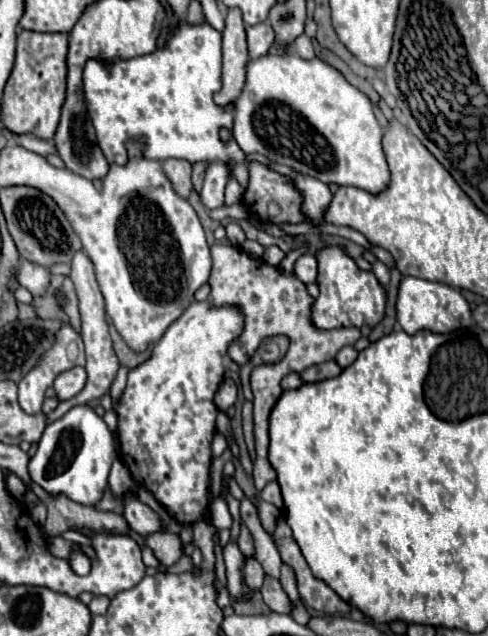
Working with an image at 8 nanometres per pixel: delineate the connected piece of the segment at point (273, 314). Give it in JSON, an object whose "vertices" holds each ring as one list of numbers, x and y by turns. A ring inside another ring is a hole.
{"vertices":[[213,245,211,247,211,259,213,259,213,269,209,275,209,299,213,307,239,307,239,311,245,317,243,333,231,341,229,345,229,357,243,365,253,357,253,351,257,351,261,339,273,337,273,335,285,335,289,337,289,351,285,357,277,363,265,363,257,365,251,373,251,391,253,391,253,415,255,415,255,487,261,491,269,481,275,479,275,471,267,461,267,447,269,447,269,435,267,435,267,417,281,395,281,377,287,375,289,371,301,373,305,367,323,363,329,359,335,359,337,351,341,347,355,345,357,339,361,337,361,331,357,327,349,329,333,329,333,331,317,331,309,323,309,307,313,303,313,297,307,293,305,285,295,277,295,275,285,275,279,267,273,267,265,263,263,259,251,257,247,251,234,245]]}

